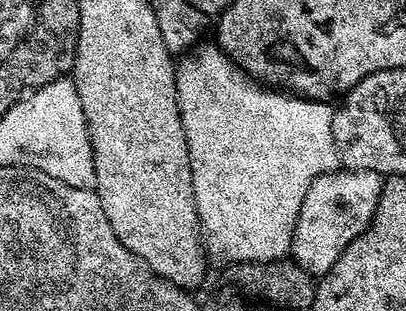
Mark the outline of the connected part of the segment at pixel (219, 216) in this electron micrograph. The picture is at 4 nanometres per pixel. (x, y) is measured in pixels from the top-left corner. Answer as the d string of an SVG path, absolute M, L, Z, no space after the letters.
M204 41L202 44L196 44L191 47L186 53L182 55L175 63L175 83L177 84L177 104L179 105L179 111L181 112L181 124L185 128L185 140L187 141L187 147L189 148L189 164L191 165L191 175L193 176L193 196L197 200L197 212L199 213L199 223L203 225L203 236L207 243L208 251L212 255L215 254L219 258L224 258L224 263L234 264L237 262L275 262L279 258L287 258L291 252L291 237L295 231L295 225L297 224L297 216L301 212L301 204L305 200L305 192L309 192L309 188L313 184L313 180L317 180L317 176L322 174L328 174L331 170L336 169L340 165L339 156L332 145L331 138L331 118L332 107L323 100L312 100L302 96L296 96L291 92L280 92L275 88L264 88L260 83L256 82L254 78L251 78L246 72L243 71L239 65L235 63L229 55L220 48L214 41Z

